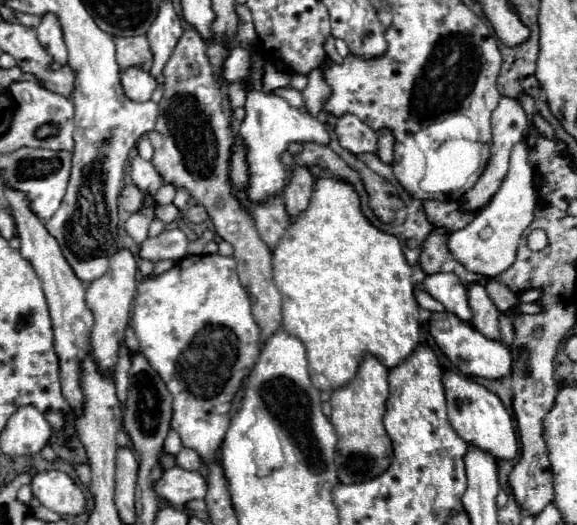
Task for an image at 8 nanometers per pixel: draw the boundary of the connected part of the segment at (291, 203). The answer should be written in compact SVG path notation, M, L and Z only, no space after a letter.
M297 168L283 192L283 202L285 202L285 208L287 208L287 214L289 214L289 220L293 222L301 212L307 210L309 206L309 198L313 194L313 186L315 186L315 180L313 176L309 174L307 168Z

